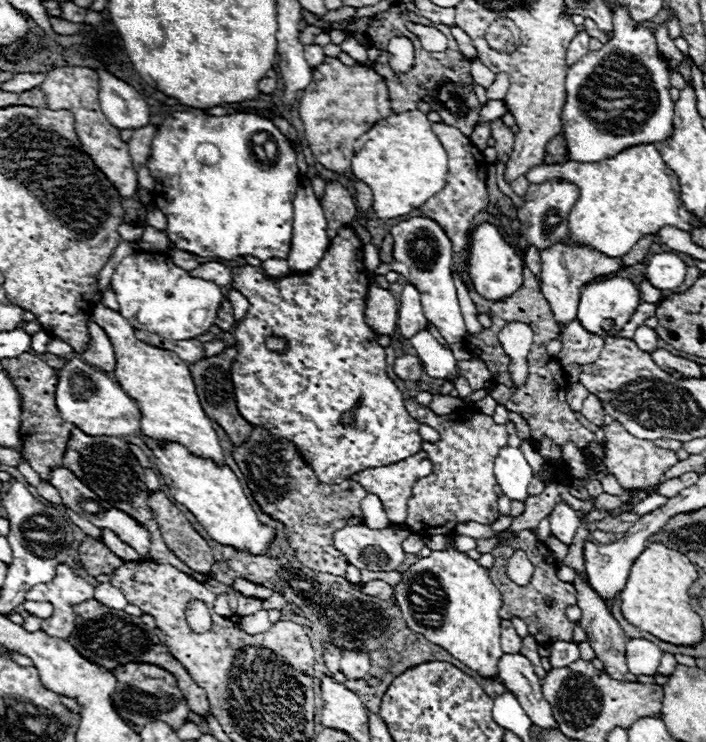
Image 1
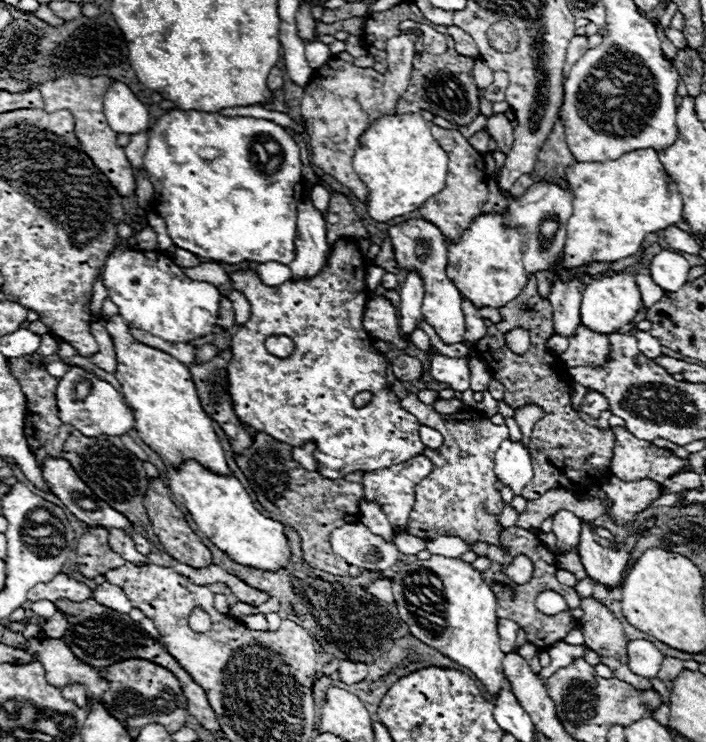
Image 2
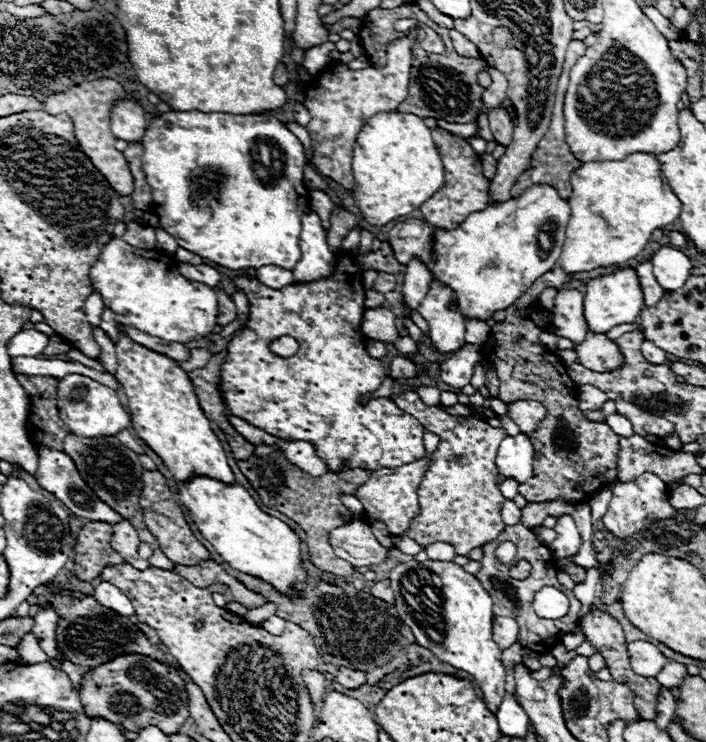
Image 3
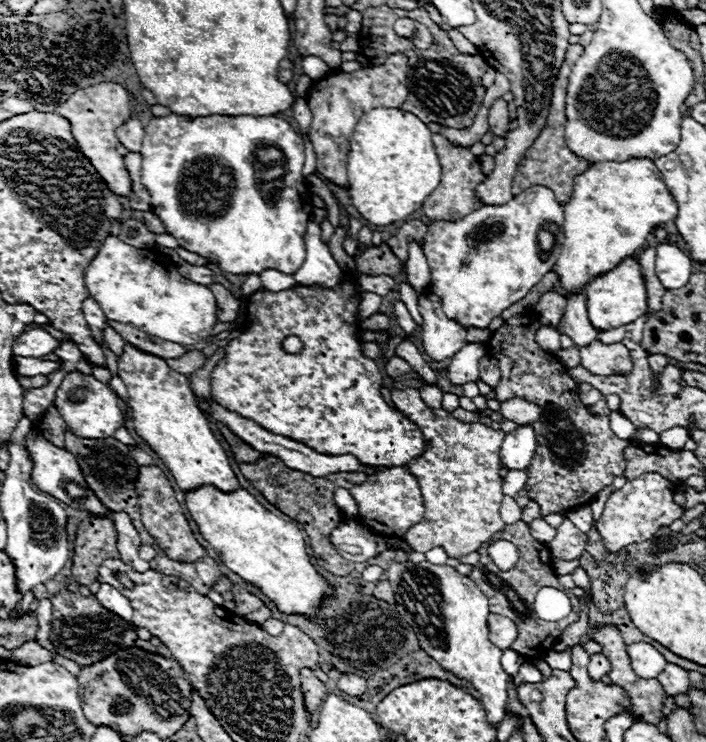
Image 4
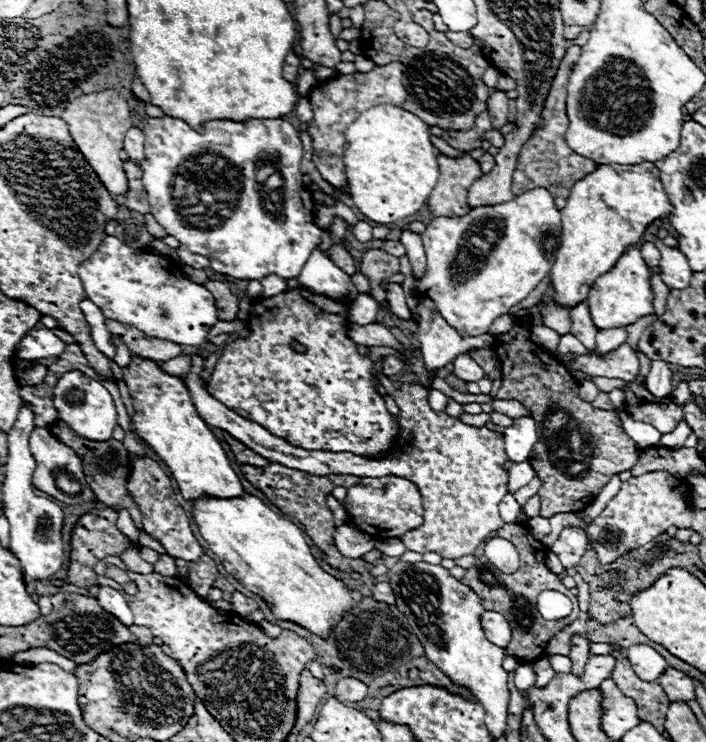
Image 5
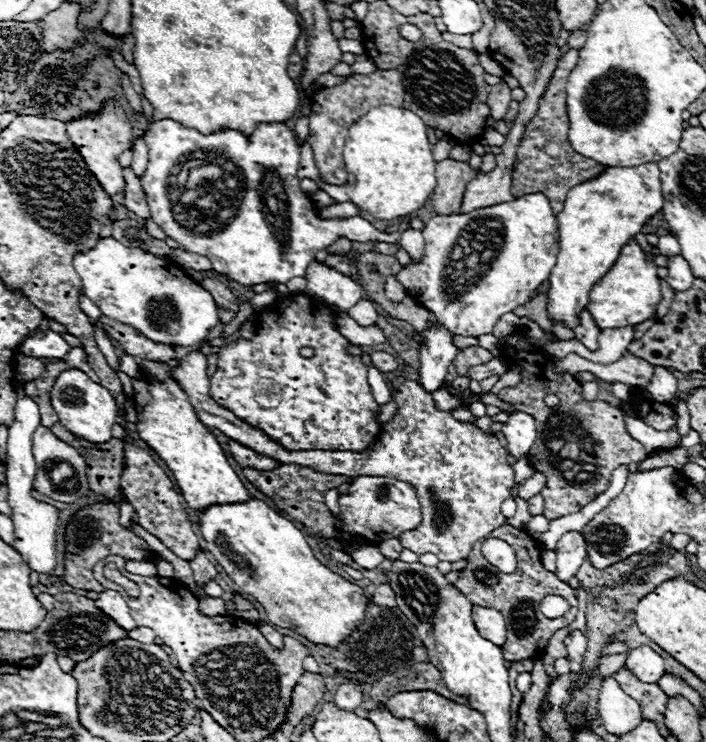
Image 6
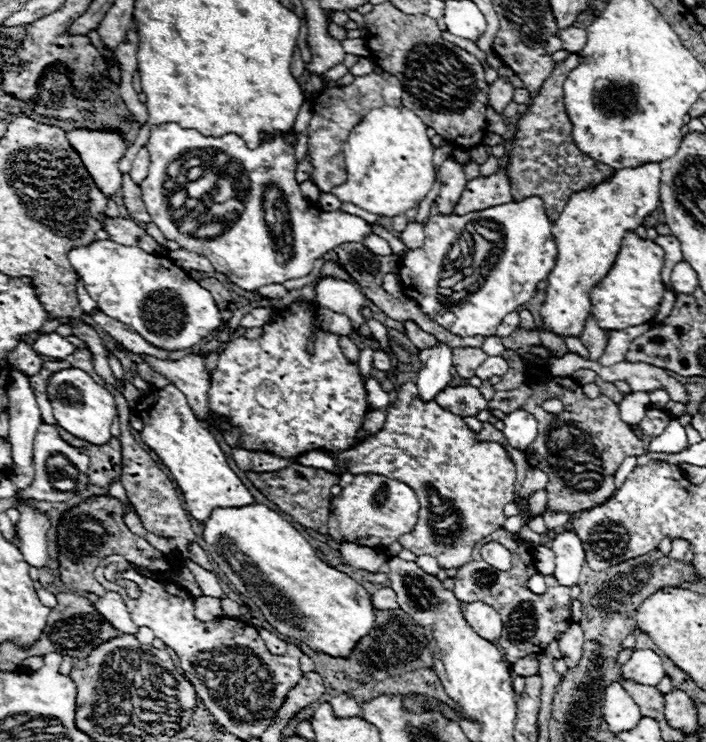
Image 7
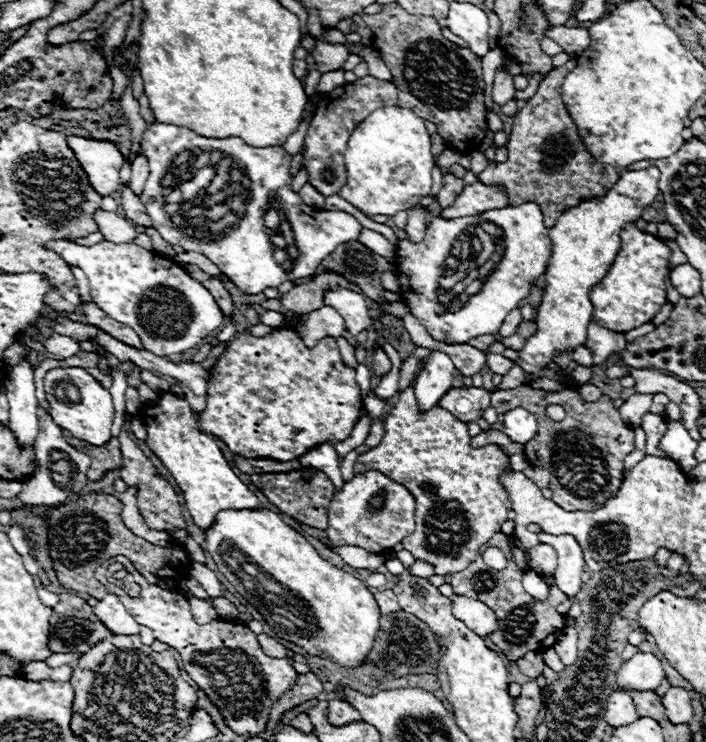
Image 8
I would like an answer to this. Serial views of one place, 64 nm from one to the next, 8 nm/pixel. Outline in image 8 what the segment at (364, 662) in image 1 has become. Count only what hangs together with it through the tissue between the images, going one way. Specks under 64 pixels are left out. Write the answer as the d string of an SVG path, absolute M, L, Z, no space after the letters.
M330 700L326 714L328 714L326 718L328 718L328 722L332 726L344 726L344 724L362 720L360 714L348 702L344 702L344 700Z

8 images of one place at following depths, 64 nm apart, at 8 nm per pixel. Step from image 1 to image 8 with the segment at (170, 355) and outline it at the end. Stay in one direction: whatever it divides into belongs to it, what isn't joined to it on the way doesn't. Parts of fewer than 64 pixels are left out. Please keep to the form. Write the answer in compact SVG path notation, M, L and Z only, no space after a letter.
M162 392L160 404L140 408L138 416L144 420L148 430L148 448L162 460L162 464L174 476L186 500L186 510L202 532L206 532L214 524L216 514L222 510L262 508L254 492L250 492L248 486L244 486L242 480L232 472L228 460L222 456L222 450L216 444L216 438L202 434L196 428L196 414L192 412L186 400L178 400L170 392Z

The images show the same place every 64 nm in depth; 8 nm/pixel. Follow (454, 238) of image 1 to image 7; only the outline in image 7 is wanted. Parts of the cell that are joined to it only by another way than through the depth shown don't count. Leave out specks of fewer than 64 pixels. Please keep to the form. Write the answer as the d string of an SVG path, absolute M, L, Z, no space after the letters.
M446 160L440 168L440 180L442 188L436 198L436 206L440 214L452 214L452 208L456 206L456 200L460 198L464 186L466 186L466 176L464 176L464 166L452 160Z

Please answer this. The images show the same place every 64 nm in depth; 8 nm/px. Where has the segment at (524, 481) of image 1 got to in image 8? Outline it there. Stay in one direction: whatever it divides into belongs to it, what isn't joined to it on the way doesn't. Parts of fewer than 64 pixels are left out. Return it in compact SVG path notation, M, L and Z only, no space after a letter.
M512 408L504 414L504 434L510 440L526 444L528 440L532 440L532 436L536 436L536 430L538 430L536 418L524 408Z

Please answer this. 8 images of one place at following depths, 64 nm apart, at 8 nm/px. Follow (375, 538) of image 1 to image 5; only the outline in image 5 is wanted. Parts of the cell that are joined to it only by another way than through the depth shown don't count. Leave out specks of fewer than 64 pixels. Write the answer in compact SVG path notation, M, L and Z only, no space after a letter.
M342 524L336 528L334 544L348 558L360 558L366 552L374 550L374 538L360 532L358 528L352 528L350 524Z

